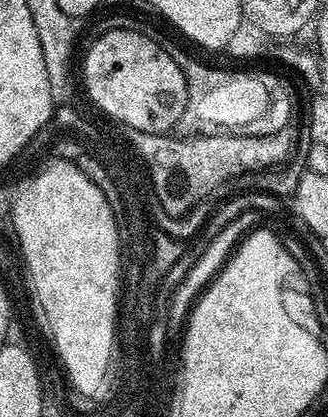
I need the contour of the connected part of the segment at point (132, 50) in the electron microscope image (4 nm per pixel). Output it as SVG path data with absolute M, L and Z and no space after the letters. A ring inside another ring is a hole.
M133 28L99 33L99 38L91 44L90 51L86 54L86 63L83 64L80 74L84 79L86 94L99 108L105 107L110 113L123 118L125 123L141 132L170 134L177 127L180 116L184 116L188 84L179 65L164 50L161 41L149 33L141 34L139 30Z

